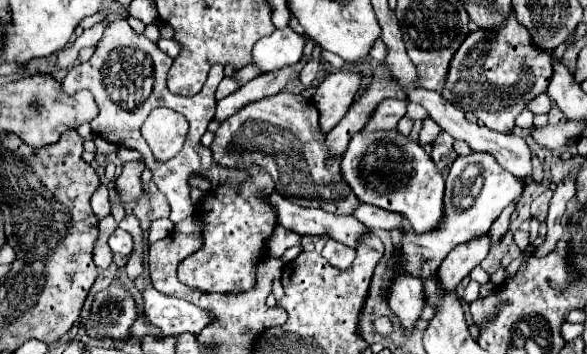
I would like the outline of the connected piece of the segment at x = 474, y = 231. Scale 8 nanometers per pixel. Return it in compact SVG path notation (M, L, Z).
M475 151L469 155L459 155L447 175L445 223L441 223L441 227L433 235L405 235L405 253L401 259L401 267L417 277L431 275L453 247L487 233L501 211L519 199L523 189L523 181L505 171L493 155Z

